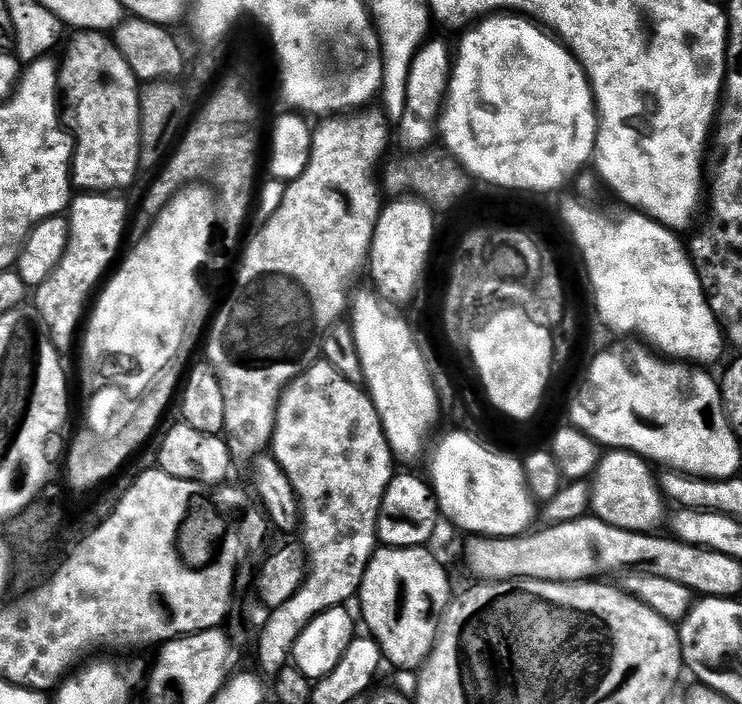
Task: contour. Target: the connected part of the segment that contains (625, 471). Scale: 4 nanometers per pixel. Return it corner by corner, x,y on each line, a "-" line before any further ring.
608,450
601,455
600,463
596,466
596,471
590,480
590,508
597,520
606,522
610,526
618,526
622,530
631,532
651,533
660,524
660,519
664,516
665,497
658,483
657,477
652,476
649,461
636,453
627,450

